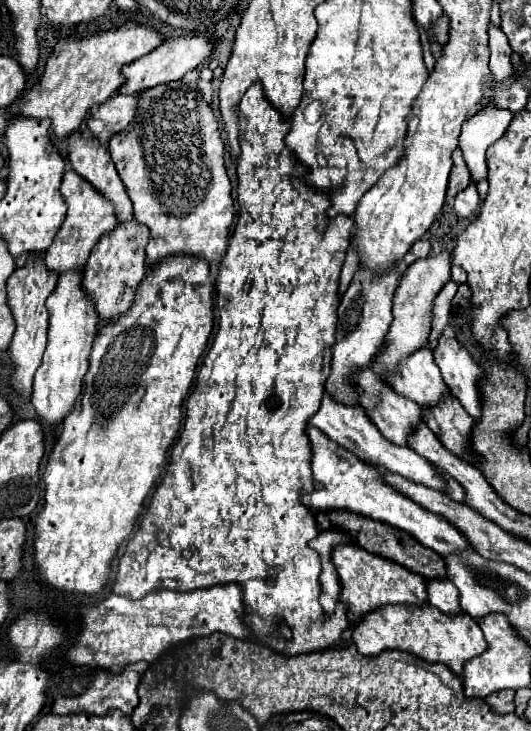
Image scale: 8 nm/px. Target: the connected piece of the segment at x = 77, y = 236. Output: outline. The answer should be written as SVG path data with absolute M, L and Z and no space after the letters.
M68 170L64 174L62 192L64 192L64 200L68 204L66 220L60 226L52 246L46 250L46 266L58 274L72 270L72 268L82 268L90 256L90 250L102 238L102 234L114 230L114 226L118 224L116 210L110 204L110 200L106 200L88 180L78 176L74 170Z

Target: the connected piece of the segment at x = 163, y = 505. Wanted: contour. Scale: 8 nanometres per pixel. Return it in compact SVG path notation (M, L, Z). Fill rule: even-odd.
M252 84L246 94L242 96L238 104L238 116L240 116L240 154L236 158L238 164L238 222L234 226L234 232L230 236L226 254L222 258L220 270L218 270L218 314L220 314L220 328L214 338L212 348L202 360L198 378L196 378L196 388L186 400L186 418L184 418L184 428L178 438L178 442L172 448L168 470L160 484L156 486L148 508L142 516L142 522L132 536L132 540L126 546L126 552L122 554L122 560L118 560L118 574L112 586L114 594L126 594L130 598L142 598L152 590L180 590L188 592L194 588L210 588L216 584L240 584L242 590L248 592L248 616L244 616L246 626L252 630L248 636L254 642L266 644L272 650L280 654L302 654L302 652L318 652L334 646L346 646L342 640L342 632L352 626L352 620L348 618L348 606L338 602L336 612L326 614L320 606L320 594L322 586L318 584L320 578L320 556L314 552L308 542L318 536L318 528L314 528L314 520L310 520L310 510L300 502L300 494L308 492L314 488L314 476L310 470L310 458L312 458L312 448L308 446L308 418L314 416L320 408L320 400L324 394L324 384L326 376L330 374L330 362L332 362L332 346L334 346L334 332L336 332L336 322L338 322L338 278L340 270L344 264L346 250L350 246L350 234L352 234L352 218L350 216L326 216L326 210L330 208L330 196L324 190L314 190L304 182L304 166L298 162L294 152L286 146L284 138L290 132L290 118L284 118L266 98L262 84ZM284 622L292 630L292 638L286 640L278 632L278 624Z

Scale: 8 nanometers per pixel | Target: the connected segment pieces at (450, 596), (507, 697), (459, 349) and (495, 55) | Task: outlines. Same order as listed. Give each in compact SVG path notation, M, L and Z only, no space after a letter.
M426 580L428 602L446 614L458 614L458 590L450 580Z
M502 690L486 696L486 704L496 712L496 714L510 714L514 712L514 690Z
M444 334L440 336L432 354L450 392L460 400L472 418L478 418L482 410L478 392L478 376L482 376L482 368L478 362L456 338L448 338Z
M492 22L488 28L488 36L490 36L490 52L492 52L490 54L490 70L494 74L494 80L502 82L514 72L512 60L510 60L512 48L508 44L506 34L498 26L494 26Z

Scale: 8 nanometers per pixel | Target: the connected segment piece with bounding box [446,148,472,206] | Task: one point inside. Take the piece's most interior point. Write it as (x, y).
(459, 175)

